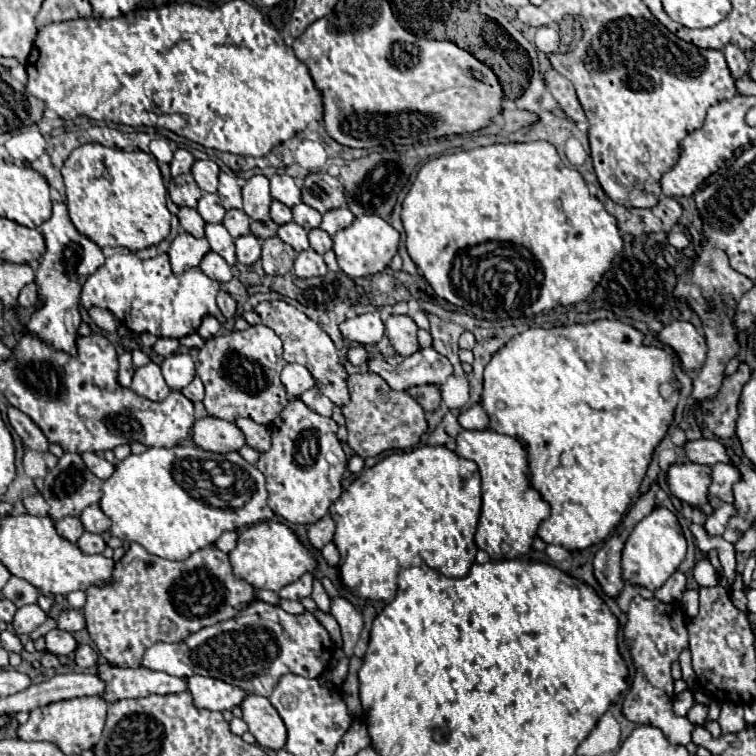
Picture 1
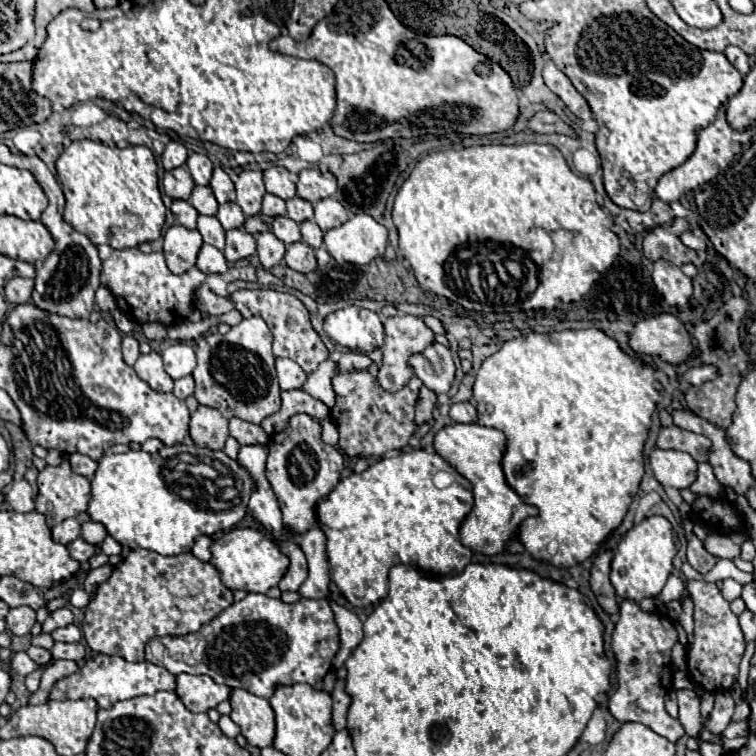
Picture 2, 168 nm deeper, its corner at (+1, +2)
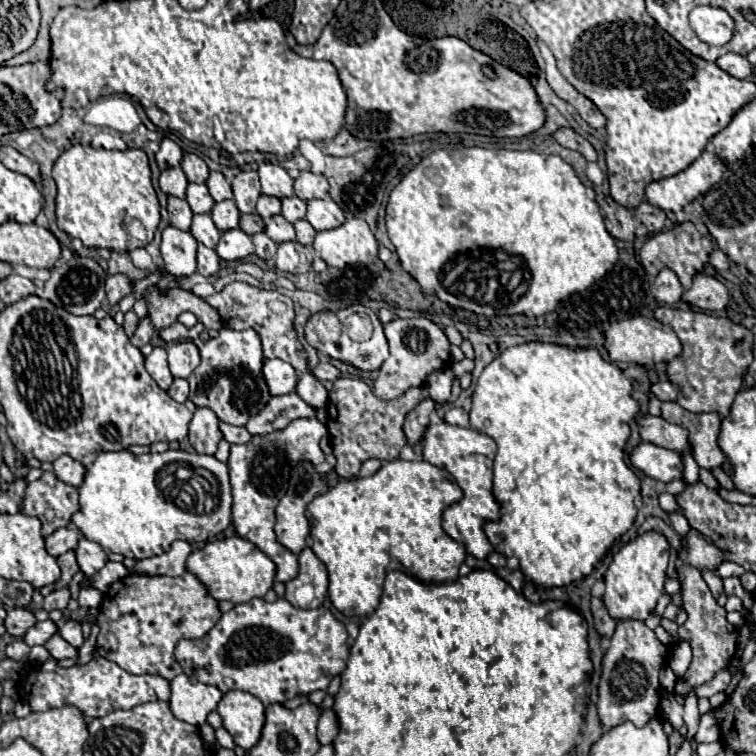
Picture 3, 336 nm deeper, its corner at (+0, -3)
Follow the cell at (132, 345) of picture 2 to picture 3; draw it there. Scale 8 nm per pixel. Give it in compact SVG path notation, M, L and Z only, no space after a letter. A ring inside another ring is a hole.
M144 316L138 324L138 330L134 332L134 336L130 340L132 340L134 346L142 348L146 342L150 342L152 334L154 334L154 324L150 324L150 316Z

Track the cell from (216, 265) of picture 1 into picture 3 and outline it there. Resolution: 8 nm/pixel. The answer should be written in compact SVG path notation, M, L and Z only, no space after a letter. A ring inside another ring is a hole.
M198 244L198 274L210 278L220 270L220 258L216 254L216 250L206 248L204 244Z

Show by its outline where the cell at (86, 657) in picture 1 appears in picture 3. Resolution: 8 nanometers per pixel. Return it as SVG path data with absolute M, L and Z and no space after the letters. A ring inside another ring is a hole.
M58 632L44 644L44 648L52 654L52 658L56 660L64 660L64 658L74 658L76 656L76 648L72 644L68 644Z

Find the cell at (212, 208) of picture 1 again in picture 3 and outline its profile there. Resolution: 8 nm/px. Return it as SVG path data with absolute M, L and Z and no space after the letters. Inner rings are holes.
M188 184L186 202L190 204L194 214L208 214L212 210L212 206L214 206L214 200L208 194L206 184Z

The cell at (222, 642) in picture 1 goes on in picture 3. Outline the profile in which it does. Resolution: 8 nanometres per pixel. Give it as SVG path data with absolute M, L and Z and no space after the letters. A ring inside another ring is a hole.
M254 598L222 614L204 638L180 640L174 656L186 676L212 684L222 692L250 692L264 706L270 706L296 696L308 696L314 690L326 690L330 680L346 668L346 640L344 624L326 608L302 610L284 598L276 602Z

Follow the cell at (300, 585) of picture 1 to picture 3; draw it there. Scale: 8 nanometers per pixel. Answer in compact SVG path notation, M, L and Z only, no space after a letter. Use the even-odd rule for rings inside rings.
M298 418L290 422L282 430L274 430L270 434L264 434L260 438L250 440L248 444L232 444L230 446L230 456L228 456L228 472L230 472L230 486L232 486L232 496L234 496L234 508L232 508L232 524L238 536L250 540L256 544L270 560L276 564L276 580L288 582L298 574L298 560L296 556L280 546L276 542L274 534L274 510L278 506L280 496L286 494L288 480L290 480L290 468L294 464L300 464L302 460L310 460L314 468L326 478L328 472L334 468L336 458L326 456L318 442L328 434L326 426L318 422L316 418Z

